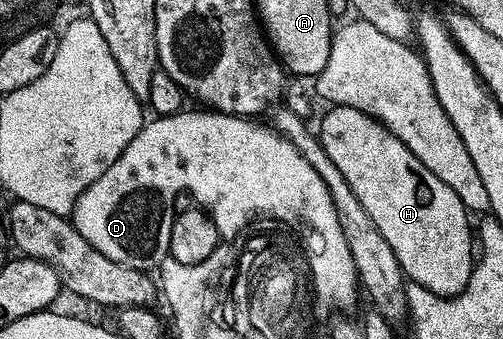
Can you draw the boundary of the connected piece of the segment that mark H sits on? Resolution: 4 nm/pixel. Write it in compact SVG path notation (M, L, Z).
M336 105L328 110L319 129L317 128L319 142L323 145L325 155L329 157L333 167L337 167L337 171L341 171L345 183L349 183L353 195L357 195L357 203L361 203L361 207L367 212L369 219L377 227L377 231L381 231L385 243L389 243L393 255L399 260L399 266L403 268L404 278L408 282L416 281L420 290L436 293L438 297L454 297L467 286L467 280L473 268L473 229L472 226L471 229L467 226L469 211L461 203L461 199L457 199L457 191L453 191L453 187L445 187L445 183L441 183L441 179L437 179L437 175L433 175L433 171L429 171L427 164L421 159L417 159L413 155L413 151L409 151L409 147L405 147L405 143L401 143L401 139L394 137L379 121L374 121L369 115L365 115L362 109L354 109L348 105Z

